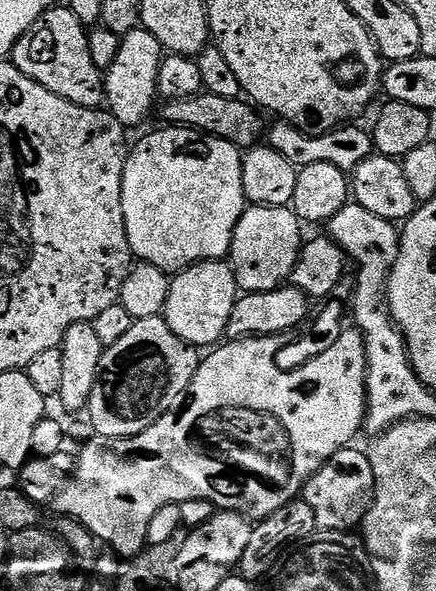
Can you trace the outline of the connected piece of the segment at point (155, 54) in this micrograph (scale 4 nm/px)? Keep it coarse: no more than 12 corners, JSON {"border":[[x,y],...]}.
{"border":[[141,27],[121,34],[105,70],[105,108],[138,125],[159,100],[162,45]]}

